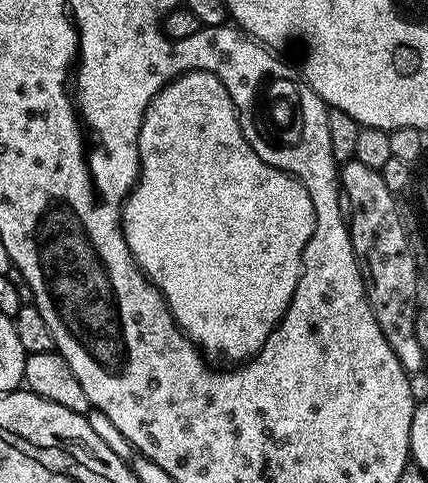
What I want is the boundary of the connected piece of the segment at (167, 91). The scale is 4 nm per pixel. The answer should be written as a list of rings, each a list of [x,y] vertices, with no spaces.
[[[185,71],[160,89],[147,107],[145,117],[141,121],[139,178],[123,201],[121,226],[123,239],[127,242],[135,266],[163,294],[163,299],[173,313],[179,328],[208,356],[220,355],[221,358],[228,359],[228,364],[239,365],[255,358],[255,354],[263,348],[265,341],[289,309],[291,298],[297,289],[299,274],[303,271],[303,250],[313,237],[315,214],[313,201],[307,190],[303,188],[303,184],[294,175],[288,175],[287,172],[279,171],[273,165],[266,163],[249,145],[243,127],[239,124],[239,112],[236,111],[229,97],[229,89],[225,89],[223,82],[211,71]]]

